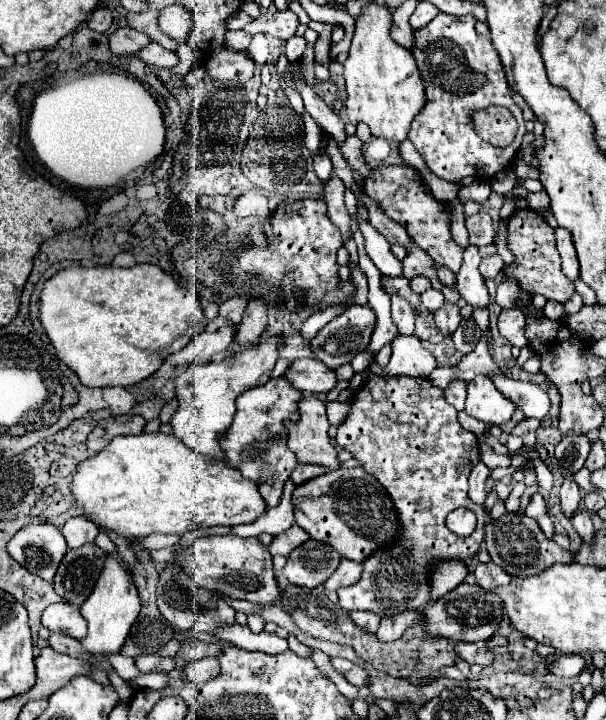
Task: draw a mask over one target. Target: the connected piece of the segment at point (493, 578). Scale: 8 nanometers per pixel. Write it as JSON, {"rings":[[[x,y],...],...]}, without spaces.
{"rings":[[[492,562],[478,564],[474,570],[474,578],[476,578],[476,584],[484,590],[494,590],[498,586],[512,582],[512,576],[508,576],[498,564],[492,564]]]}

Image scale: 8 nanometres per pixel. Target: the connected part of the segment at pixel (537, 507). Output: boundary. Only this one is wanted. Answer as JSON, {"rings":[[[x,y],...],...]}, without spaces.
{"rings":[[[532,494],[530,496],[530,502],[528,502],[524,514],[530,516],[530,518],[534,518],[536,524],[540,526],[540,530],[546,536],[550,536],[550,538],[554,536],[554,522],[548,516],[548,508],[546,508],[546,502],[544,502],[544,496],[542,494]]]}

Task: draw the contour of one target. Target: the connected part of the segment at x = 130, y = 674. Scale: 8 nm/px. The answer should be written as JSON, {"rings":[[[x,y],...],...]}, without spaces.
{"rings":[[[116,654],[116,656],[108,656],[108,660],[112,660],[112,666],[114,670],[124,678],[124,680],[132,680],[140,674],[140,670],[136,668],[134,660],[132,658],[126,658],[122,654]]]}

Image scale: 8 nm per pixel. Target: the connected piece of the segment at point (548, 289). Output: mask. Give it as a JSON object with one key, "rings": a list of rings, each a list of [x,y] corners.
{"rings":[[[522,208],[508,218],[506,228],[508,228],[508,248],[514,254],[514,262],[504,268],[504,276],[516,278],[518,286],[530,296],[542,294],[546,300],[566,304],[574,294],[574,284],[562,274],[560,254],[556,252],[554,242],[554,230],[548,226],[548,222],[536,210]]]}

